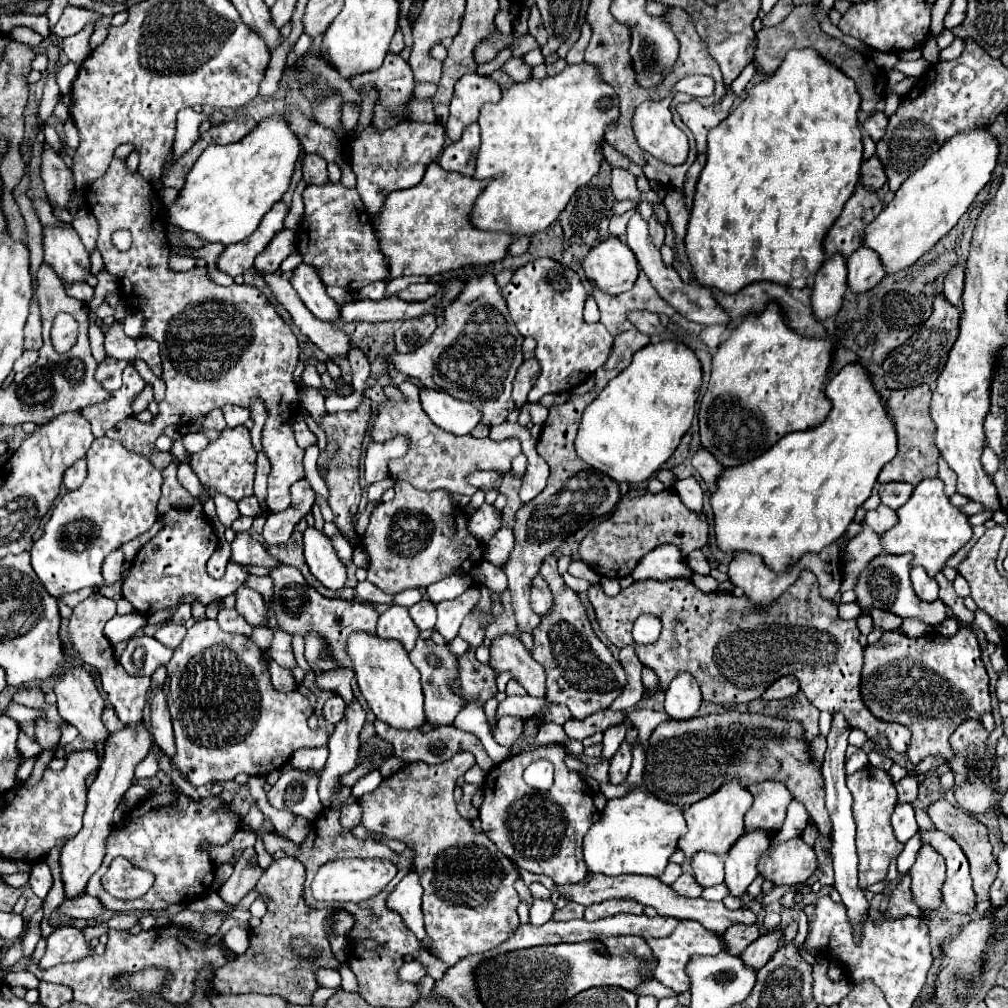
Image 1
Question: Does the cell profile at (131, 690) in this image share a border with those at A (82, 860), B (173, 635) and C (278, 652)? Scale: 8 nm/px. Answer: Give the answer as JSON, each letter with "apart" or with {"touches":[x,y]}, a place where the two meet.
{"A":{"touches":[132,727]},"B":"apart","C":"apart"}

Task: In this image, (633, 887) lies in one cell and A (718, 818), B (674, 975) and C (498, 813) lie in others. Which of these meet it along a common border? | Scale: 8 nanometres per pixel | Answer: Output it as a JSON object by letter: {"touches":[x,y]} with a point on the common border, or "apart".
{"A":"apart","B":{"touches":[703,926]},"C":{"touches":[568,884]}}

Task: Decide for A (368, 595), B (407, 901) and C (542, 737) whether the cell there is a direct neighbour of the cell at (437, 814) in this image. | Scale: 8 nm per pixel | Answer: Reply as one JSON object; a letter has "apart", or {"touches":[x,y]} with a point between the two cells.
{"A":"apart","B":{"touches":[421,900]},"C":"apart"}

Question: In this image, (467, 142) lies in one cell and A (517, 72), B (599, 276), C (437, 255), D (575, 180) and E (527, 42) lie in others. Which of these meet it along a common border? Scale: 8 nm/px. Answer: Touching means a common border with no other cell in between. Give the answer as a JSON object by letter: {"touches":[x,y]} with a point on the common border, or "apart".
{"A":"apart","B":"apart","C":{"touches":[453,171]},"D":{"touches":[479,148]},"E":"apart"}

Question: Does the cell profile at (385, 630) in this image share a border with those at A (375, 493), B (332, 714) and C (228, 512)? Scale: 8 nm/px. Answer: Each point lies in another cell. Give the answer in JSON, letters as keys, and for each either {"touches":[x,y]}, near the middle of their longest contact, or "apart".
{"A":"apart","B":"apart","C":"apart"}

